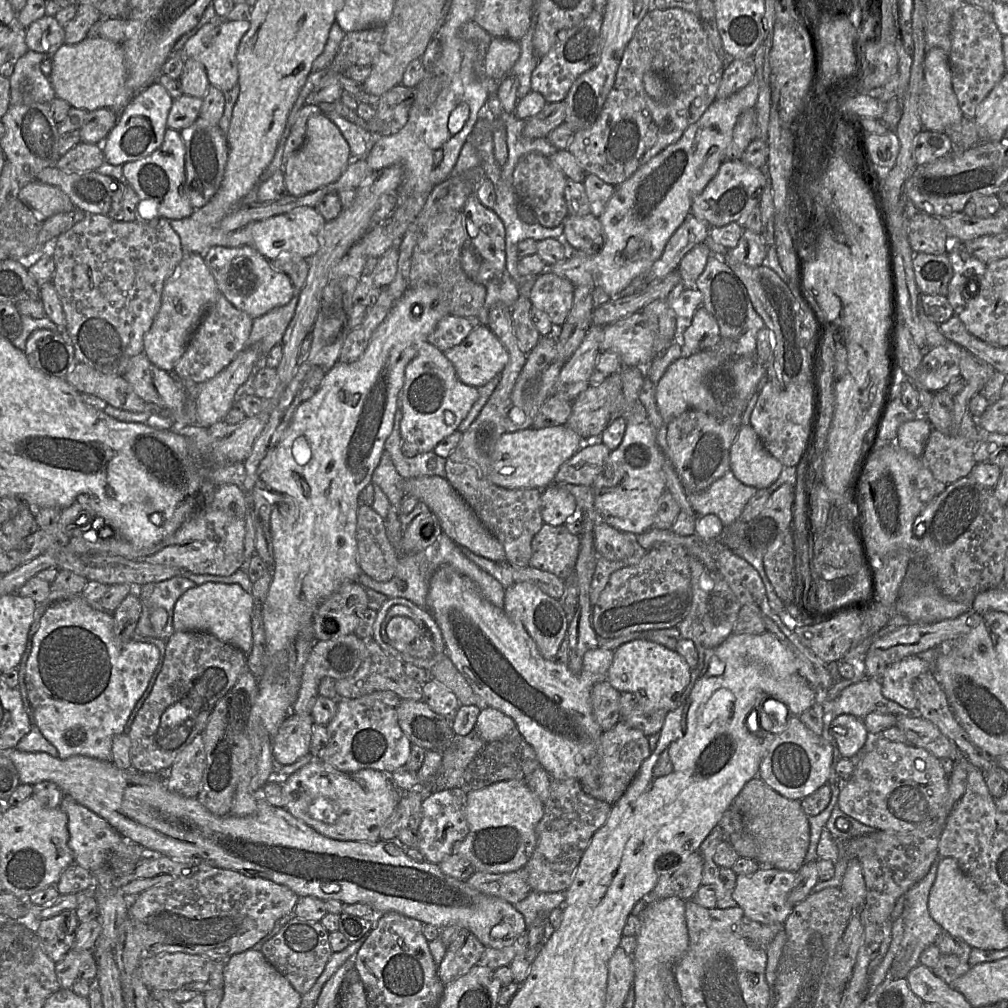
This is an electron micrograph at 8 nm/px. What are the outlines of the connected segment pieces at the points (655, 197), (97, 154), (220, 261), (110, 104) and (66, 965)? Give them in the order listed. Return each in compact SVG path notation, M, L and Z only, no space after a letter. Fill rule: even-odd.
M755 73L743 89L727 98L716 99L698 121L687 127L677 142L616 186L598 217L605 234L603 248L596 254L574 250L561 262L548 266L547 272L569 279L574 286L601 287L611 298L633 280L645 276L662 255L670 237L690 214L693 199L704 190L727 159L737 119L745 110L755 107L758 95Z
M80 142L58 159L56 168L67 173L85 173L97 170L104 161L101 147Z
M215 246L205 254L204 261L212 273L220 293L235 308L247 313L252 319L286 305L297 292L290 278L274 269L269 260L253 246Z
M87 37L75 44L64 44L50 57L51 74L48 76L55 96L73 108L88 112L107 108L121 114L133 98L127 88L127 72L121 43L102 37Z
M71 948L55 963L56 975L61 988L72 989L75 982L97 979L96 959L93 951L78 951Z

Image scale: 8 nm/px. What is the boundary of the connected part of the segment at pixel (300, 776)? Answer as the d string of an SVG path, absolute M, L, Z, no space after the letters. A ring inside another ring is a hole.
M314 759L281 781L284 808L295 818L303 821L318 833L341 841L377 842L380 830L399 803L392 778L375 769L343 772Z

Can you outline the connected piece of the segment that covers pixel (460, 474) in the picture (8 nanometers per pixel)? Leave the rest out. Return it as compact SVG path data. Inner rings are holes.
M496 303L488 310L488 326L500 339L509 354L509 361L500 373L500 381L487 404L473 424L446 459L446 480L463 498L481 523L493 534L505 549L506 562L516 567L529 566L532 541L544 521L541 515L542 489L506 489L495 485L489 478L494 447L504 434L505 410L511 403L511 395L526 363L527 354L520 347L513 331L510 309Z

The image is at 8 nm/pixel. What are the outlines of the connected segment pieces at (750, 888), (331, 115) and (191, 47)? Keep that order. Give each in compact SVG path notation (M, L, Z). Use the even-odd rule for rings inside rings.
M760 867L753 874L737 875L736 885L732 891L732 898L743 909L745 917L761 925L779 923L784 924L792 913L793 907L788 902L788 895L796 880L796 873L771 867Z
M329 112L325 115L339 128L347 141L351 159L364 158L376 141L375 137L368 130L346 120L336 112Z
M216 15L186 41L181 54L203 64L210 85L227 92L238 83L237 49L249 27L250 21L247 19L231 21Z

